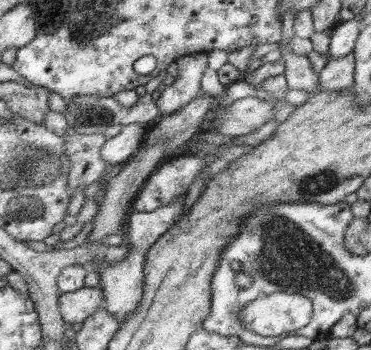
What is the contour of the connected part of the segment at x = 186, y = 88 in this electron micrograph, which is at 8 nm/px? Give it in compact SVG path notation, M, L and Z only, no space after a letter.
M194 53L177 61L178 76L171 85L160 89L156 100L161 116L174 114L186 103L192 102L201 93L201 78L208 67L208 53Z

